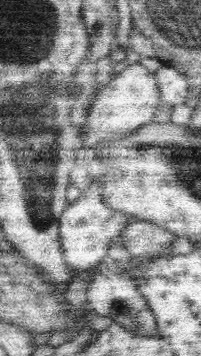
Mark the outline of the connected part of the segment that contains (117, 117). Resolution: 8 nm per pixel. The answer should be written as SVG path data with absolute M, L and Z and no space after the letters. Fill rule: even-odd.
M142 64L128 65L127 68L118 75L111 75L109 80L102 86L94 96L92 111L88 113L86 119L86 129L84 129L84 147L90 145L96 148L100 141L116 142L122 137L128 137L142 125L153 121L158 105L161 104L160 86L156 84L156 73L150 73ZM86 141L98 141L98 143L86 143Z

